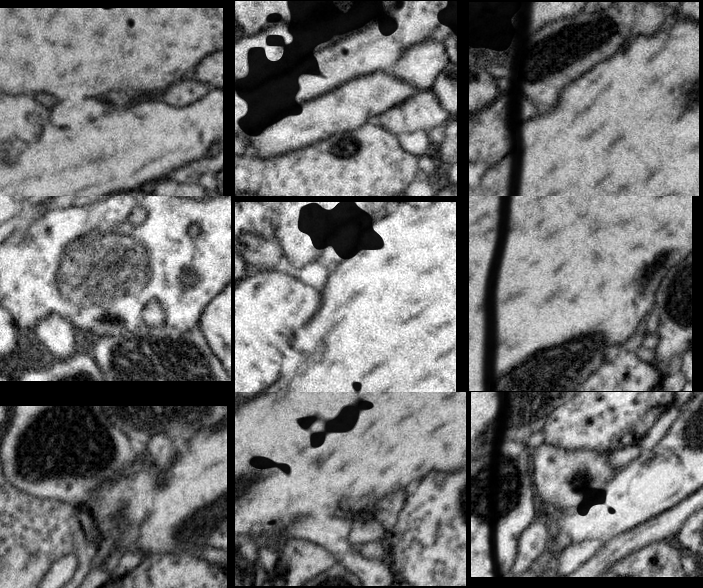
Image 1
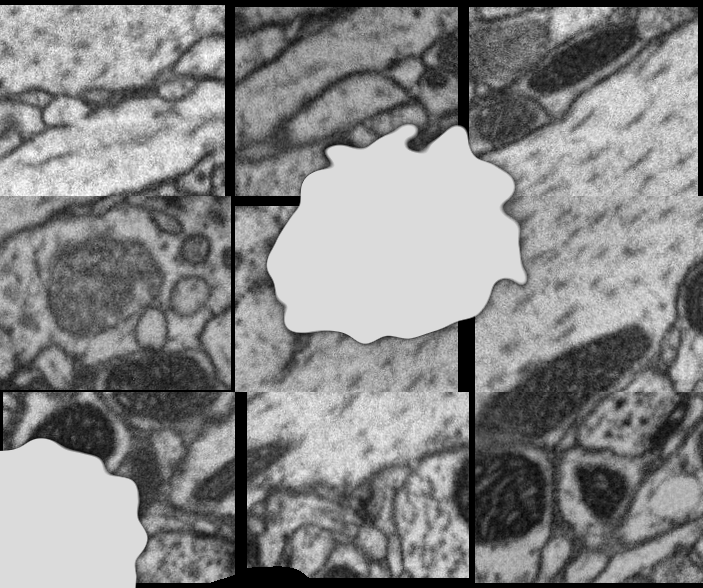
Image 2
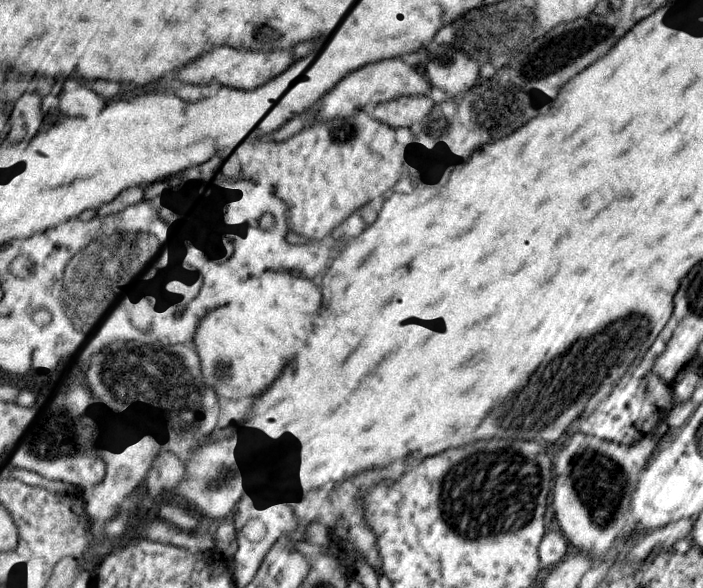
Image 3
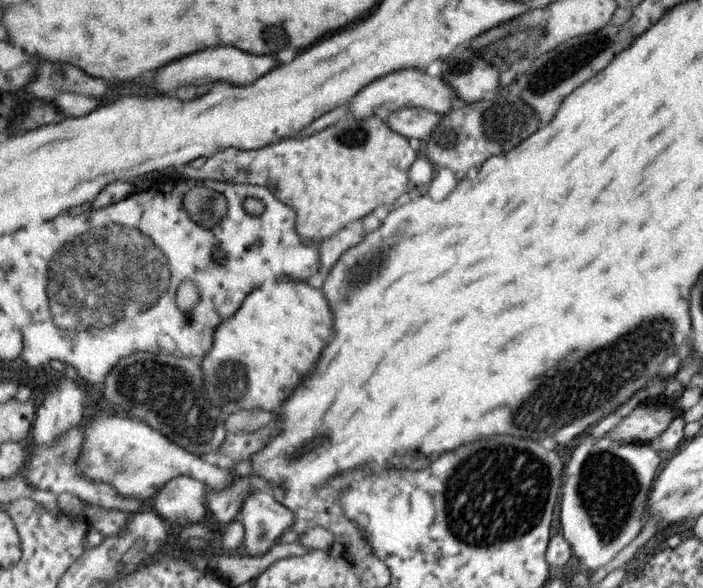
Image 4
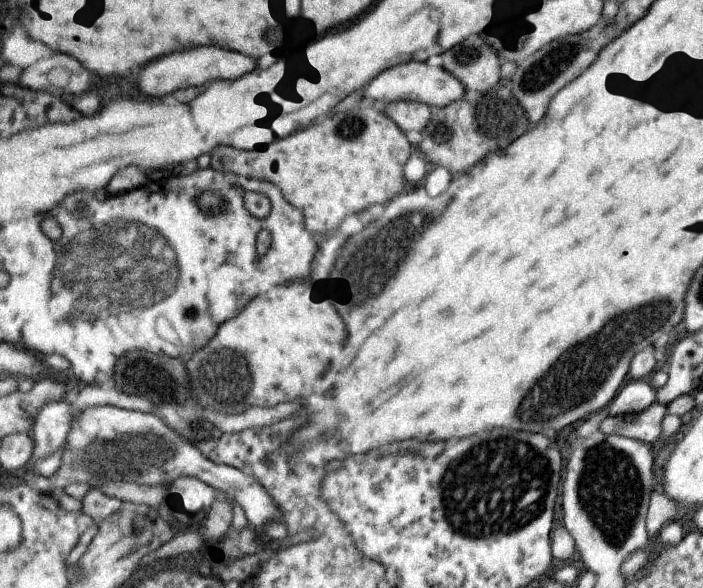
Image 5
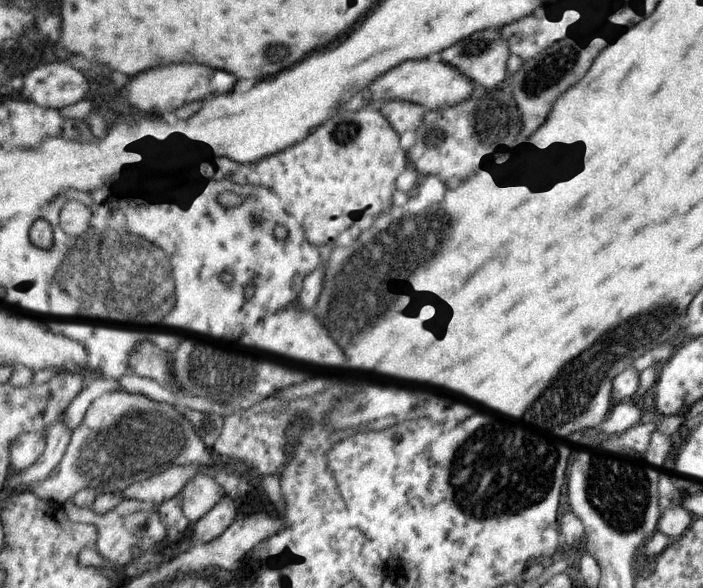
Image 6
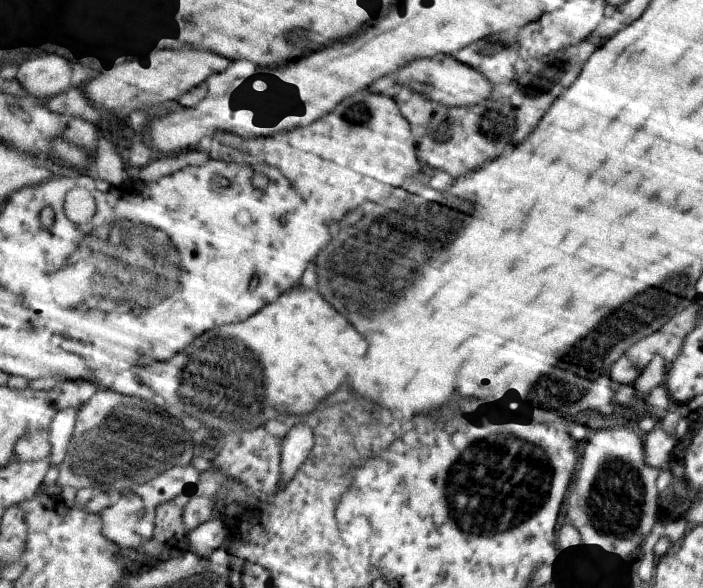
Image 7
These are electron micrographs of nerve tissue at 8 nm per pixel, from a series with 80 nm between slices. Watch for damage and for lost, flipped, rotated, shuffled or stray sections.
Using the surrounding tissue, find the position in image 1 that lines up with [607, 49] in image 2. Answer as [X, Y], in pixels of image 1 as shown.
[578, 41]

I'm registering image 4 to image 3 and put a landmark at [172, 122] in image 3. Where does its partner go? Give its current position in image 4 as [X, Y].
[165, 120]

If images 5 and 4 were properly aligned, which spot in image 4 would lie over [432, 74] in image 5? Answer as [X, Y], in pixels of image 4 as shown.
[437, 80]

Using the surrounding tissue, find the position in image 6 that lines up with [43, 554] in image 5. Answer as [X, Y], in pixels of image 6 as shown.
[42, 566]

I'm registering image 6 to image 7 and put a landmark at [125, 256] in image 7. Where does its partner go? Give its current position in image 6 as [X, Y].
[120, 270]

